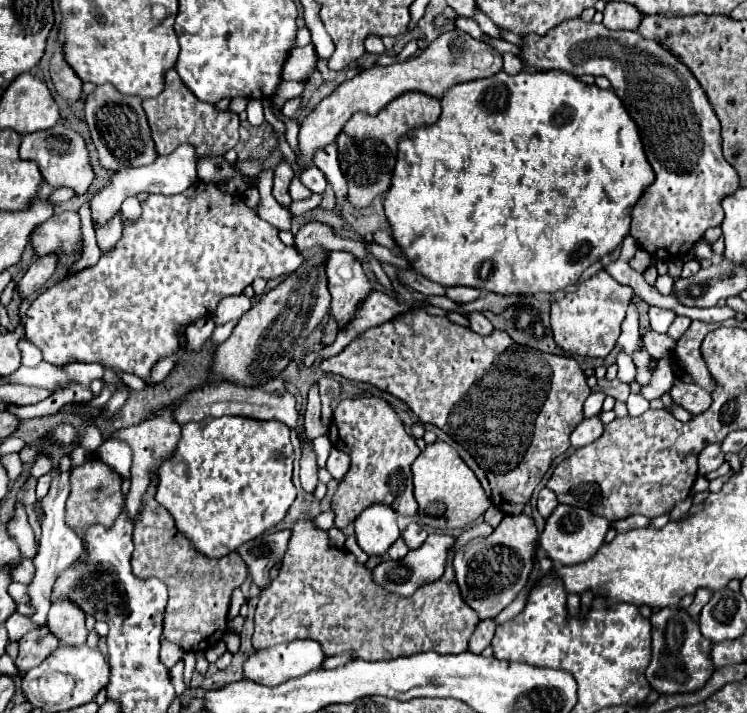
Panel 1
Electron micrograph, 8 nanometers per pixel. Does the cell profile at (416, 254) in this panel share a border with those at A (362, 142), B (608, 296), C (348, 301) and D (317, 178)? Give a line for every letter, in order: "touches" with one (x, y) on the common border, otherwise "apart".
A: touches (403, 137)
B: touches (569, 288)
C: apart
D: apart

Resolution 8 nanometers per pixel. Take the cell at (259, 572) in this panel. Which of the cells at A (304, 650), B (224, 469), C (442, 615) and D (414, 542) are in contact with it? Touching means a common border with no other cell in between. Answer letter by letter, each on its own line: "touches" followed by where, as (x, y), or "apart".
A: apart
B: touches (253, 538)
C: touches (287, 545)
D: apart

